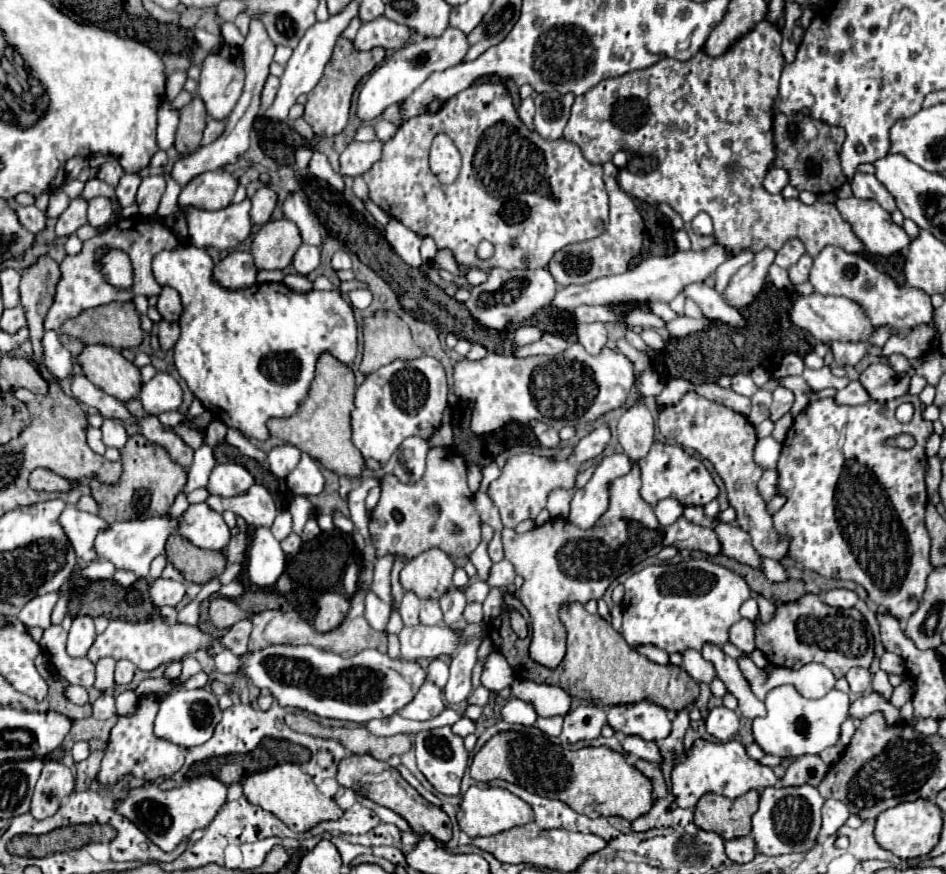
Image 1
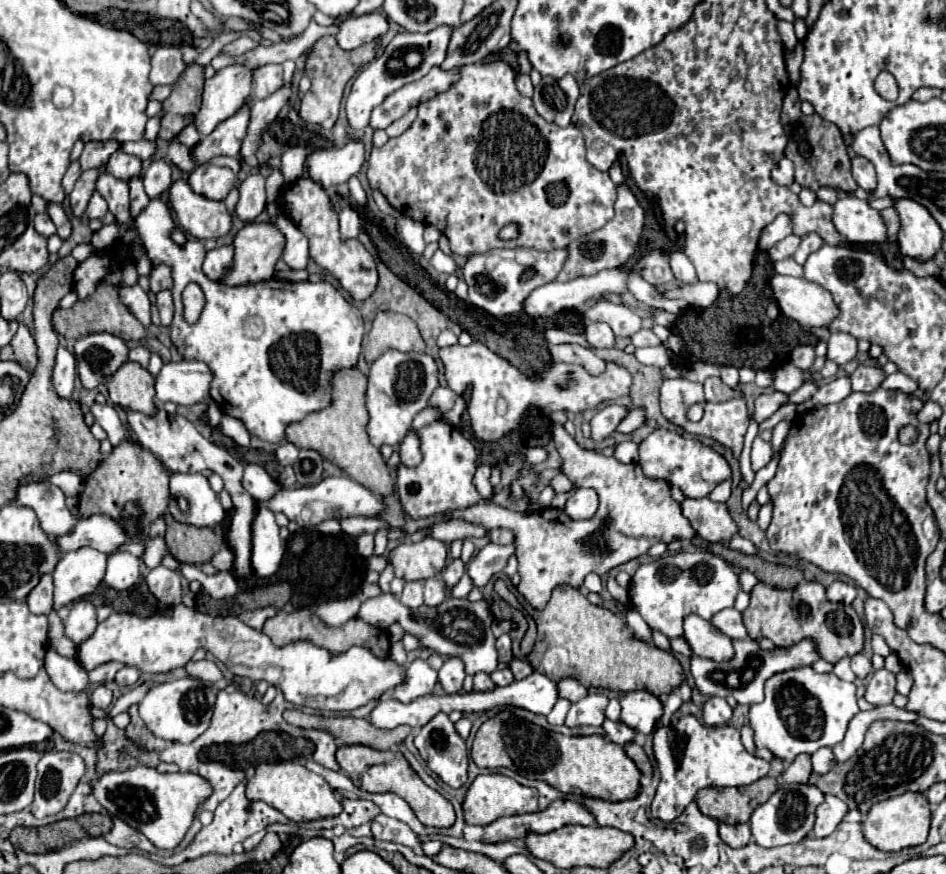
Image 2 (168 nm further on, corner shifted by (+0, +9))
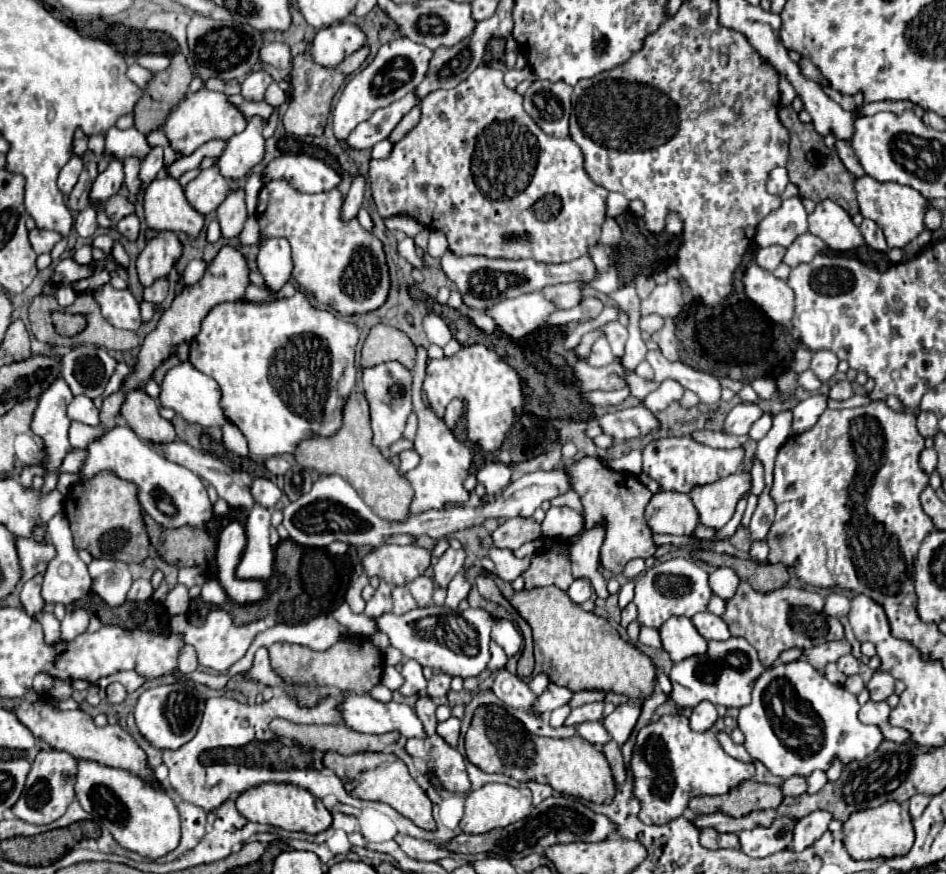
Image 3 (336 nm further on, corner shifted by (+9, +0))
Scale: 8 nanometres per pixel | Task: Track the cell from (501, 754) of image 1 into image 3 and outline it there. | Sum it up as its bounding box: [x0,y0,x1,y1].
[466,705,616,805]

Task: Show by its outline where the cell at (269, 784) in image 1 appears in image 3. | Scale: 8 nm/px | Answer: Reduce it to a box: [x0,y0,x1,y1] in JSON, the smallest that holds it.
[236,783,332,833]

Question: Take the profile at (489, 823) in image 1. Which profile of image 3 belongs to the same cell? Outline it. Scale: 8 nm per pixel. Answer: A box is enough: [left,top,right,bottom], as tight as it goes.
[460,783,532,833]

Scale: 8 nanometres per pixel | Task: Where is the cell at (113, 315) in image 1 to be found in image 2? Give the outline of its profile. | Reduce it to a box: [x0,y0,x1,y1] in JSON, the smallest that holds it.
[53,284,147,340]

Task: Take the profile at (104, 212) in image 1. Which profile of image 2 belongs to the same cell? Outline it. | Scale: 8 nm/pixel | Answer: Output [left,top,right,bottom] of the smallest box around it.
[87,192,107,220]

